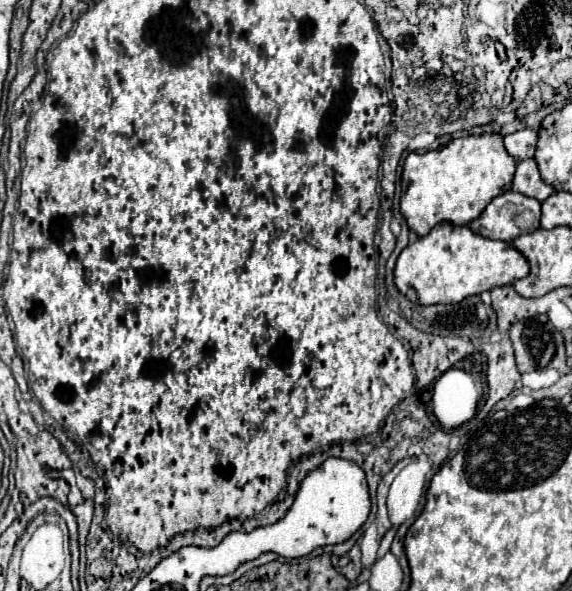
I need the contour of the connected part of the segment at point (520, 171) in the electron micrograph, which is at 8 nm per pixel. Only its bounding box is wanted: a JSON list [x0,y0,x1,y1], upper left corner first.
[513,159,555,201]

